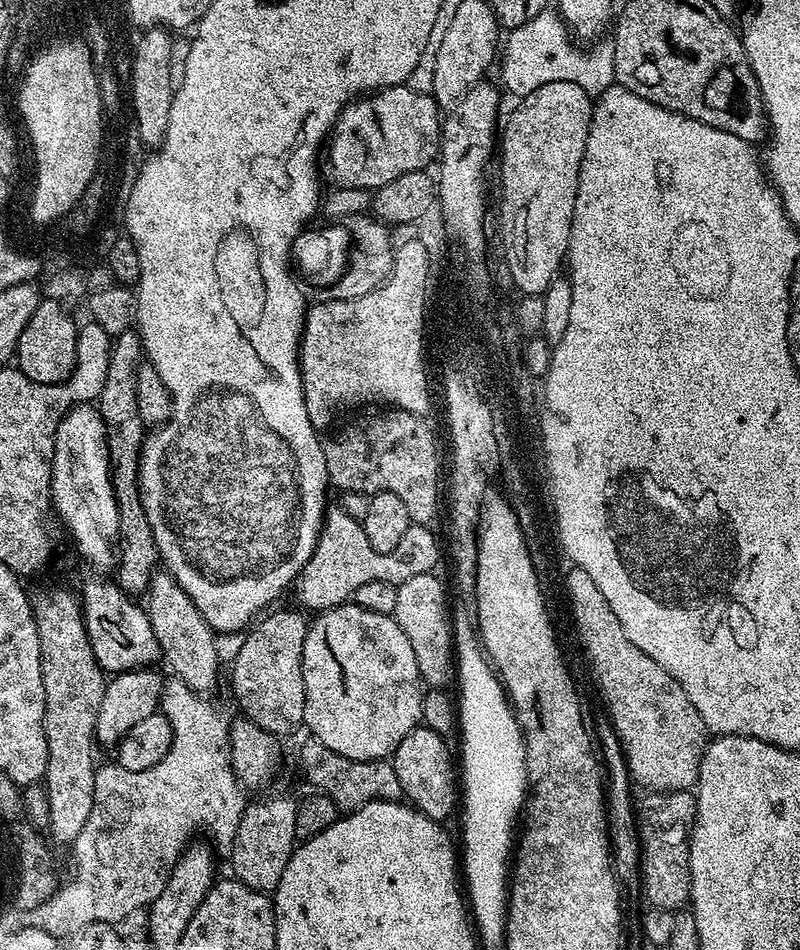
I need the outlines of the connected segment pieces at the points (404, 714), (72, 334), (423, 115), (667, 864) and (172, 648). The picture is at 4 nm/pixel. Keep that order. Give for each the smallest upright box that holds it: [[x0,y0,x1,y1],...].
[[301,602,425,760],[15,298,78,384],[322,83,442,190],[636,791,696,911],[146,570,220,694]]

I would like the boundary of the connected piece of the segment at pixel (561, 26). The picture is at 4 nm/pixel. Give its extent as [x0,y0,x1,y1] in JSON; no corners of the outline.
[499,10,616,98]

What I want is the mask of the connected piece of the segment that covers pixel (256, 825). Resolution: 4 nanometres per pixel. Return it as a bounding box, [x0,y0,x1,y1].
[231,794,298,893]

